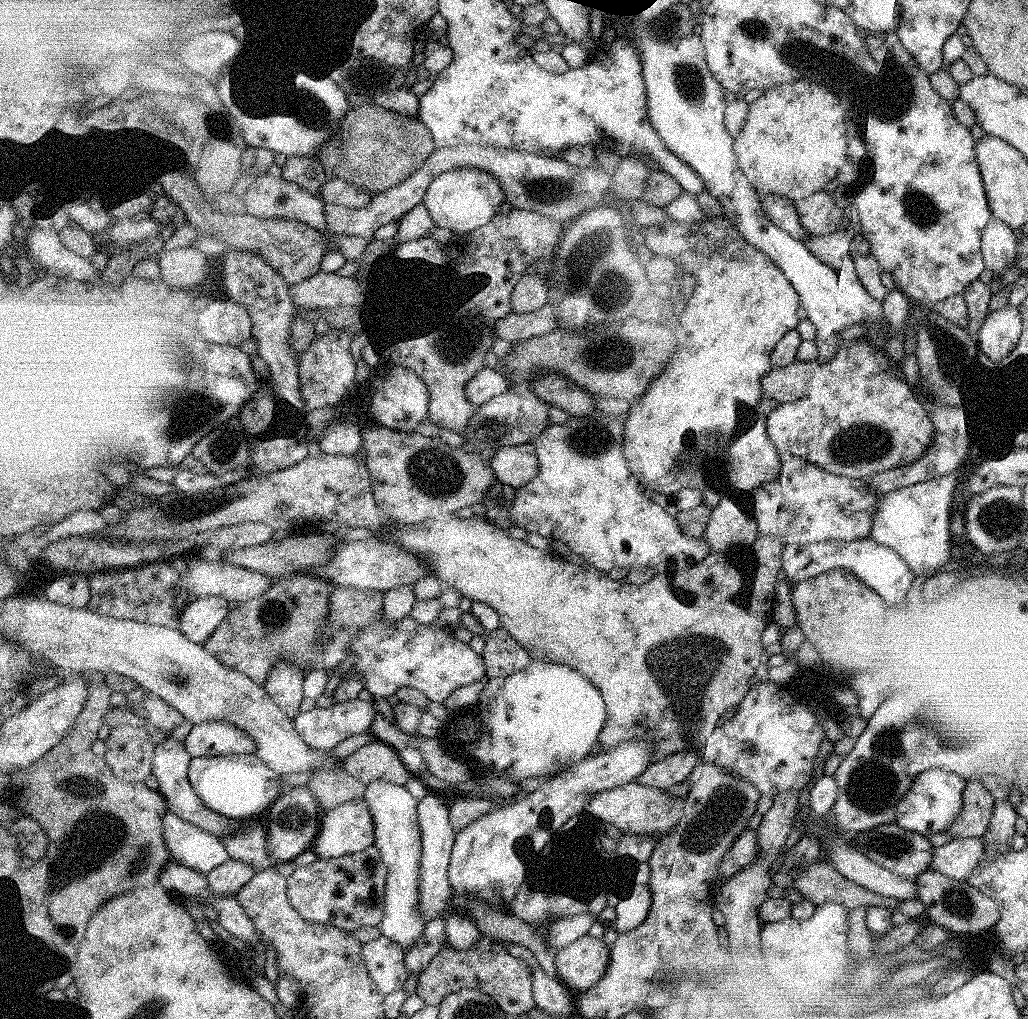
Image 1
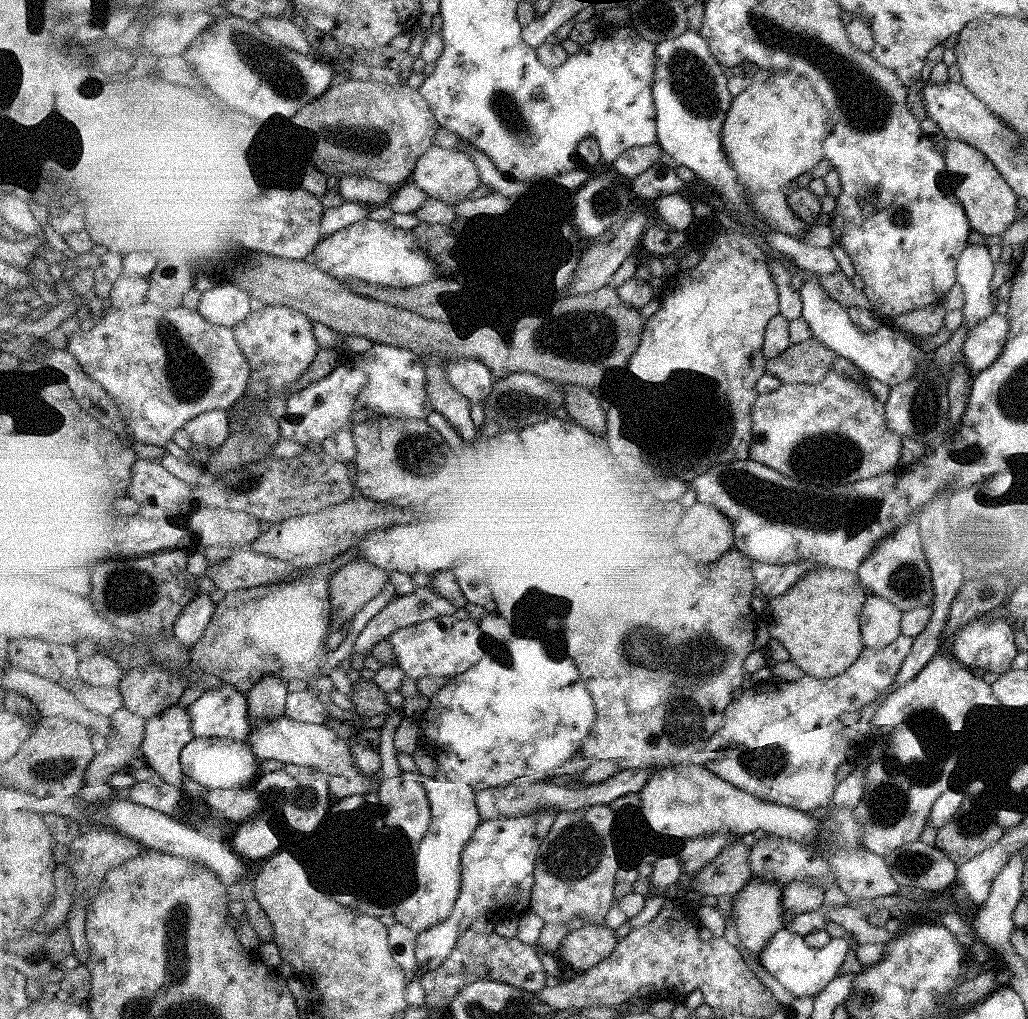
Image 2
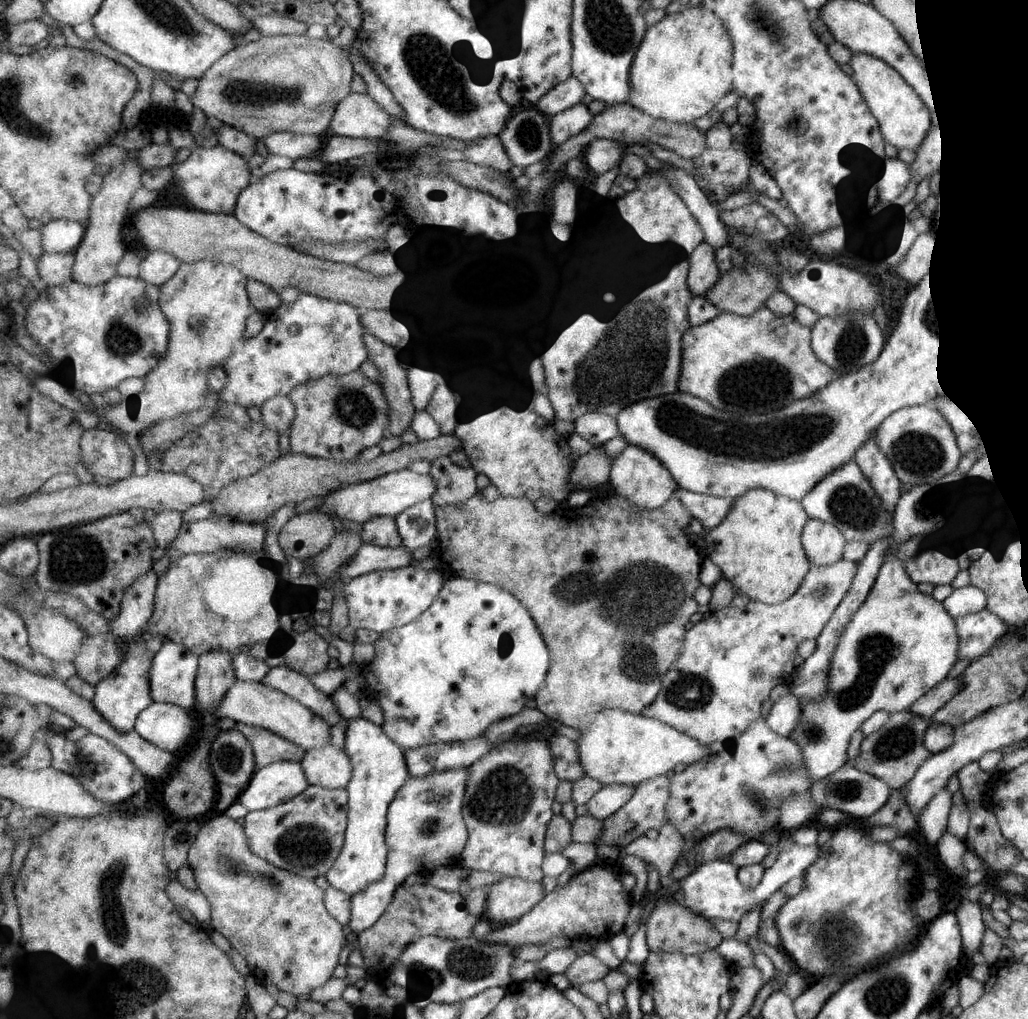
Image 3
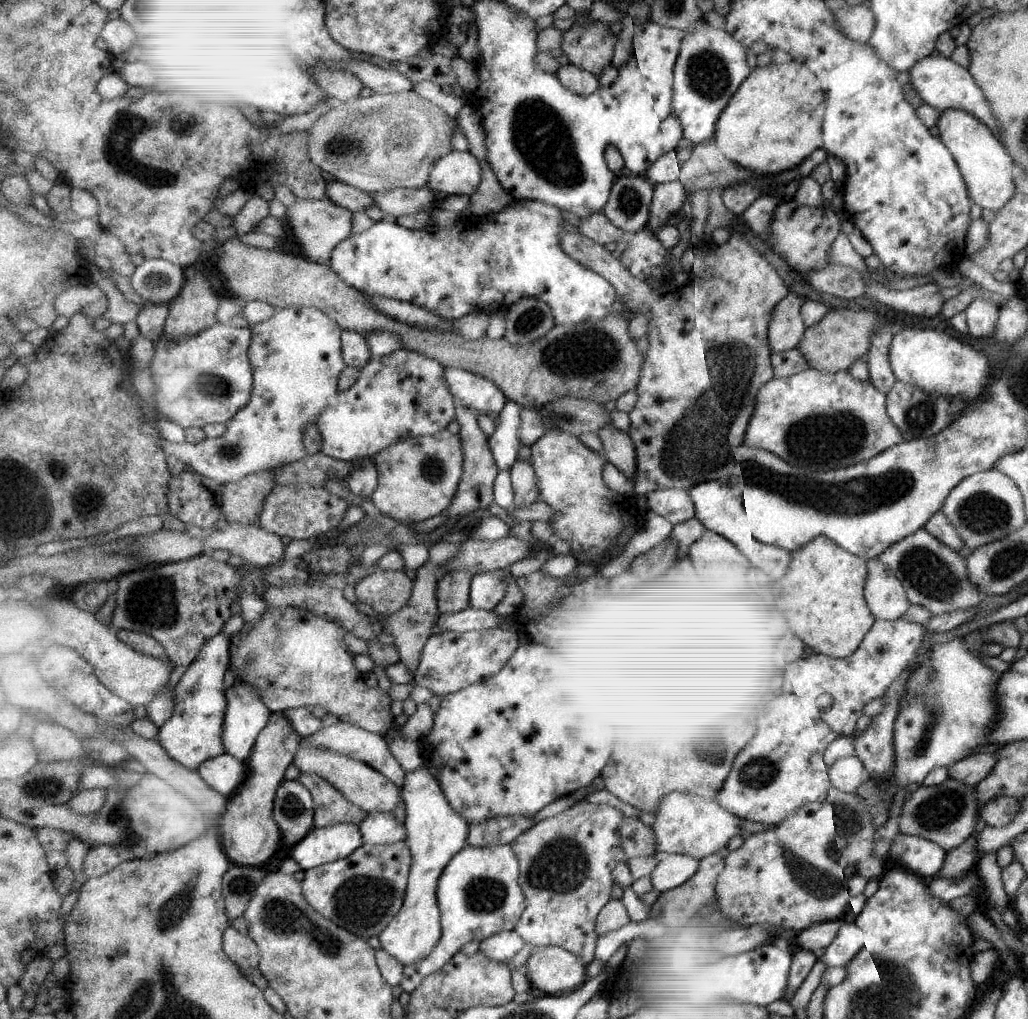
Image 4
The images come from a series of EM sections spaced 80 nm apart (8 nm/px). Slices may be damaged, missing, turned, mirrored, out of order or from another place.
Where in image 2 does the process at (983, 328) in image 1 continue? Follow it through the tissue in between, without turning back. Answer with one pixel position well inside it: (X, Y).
(983, 343)

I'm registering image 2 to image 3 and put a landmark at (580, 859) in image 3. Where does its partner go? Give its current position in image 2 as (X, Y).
(646, 917)

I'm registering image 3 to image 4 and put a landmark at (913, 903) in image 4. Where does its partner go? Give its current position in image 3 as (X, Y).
(865, 841)

